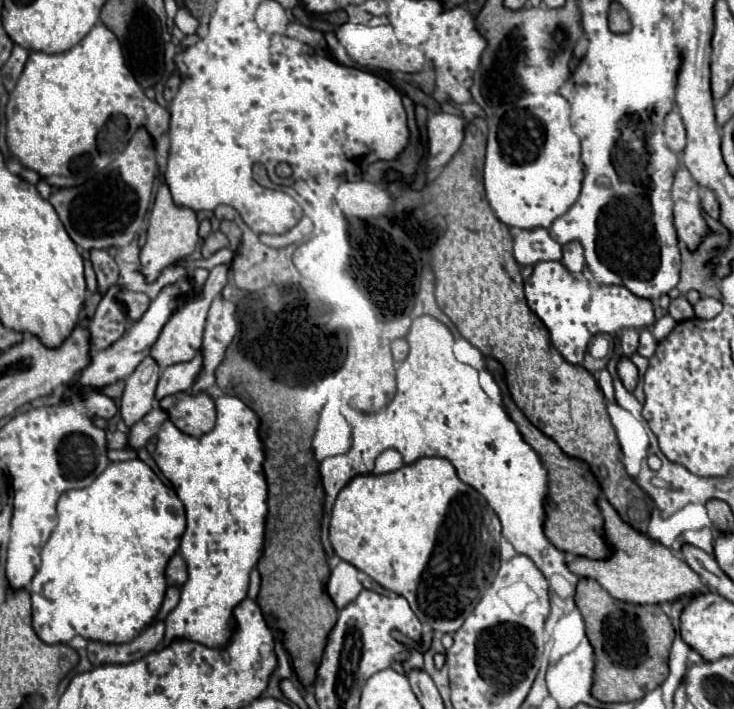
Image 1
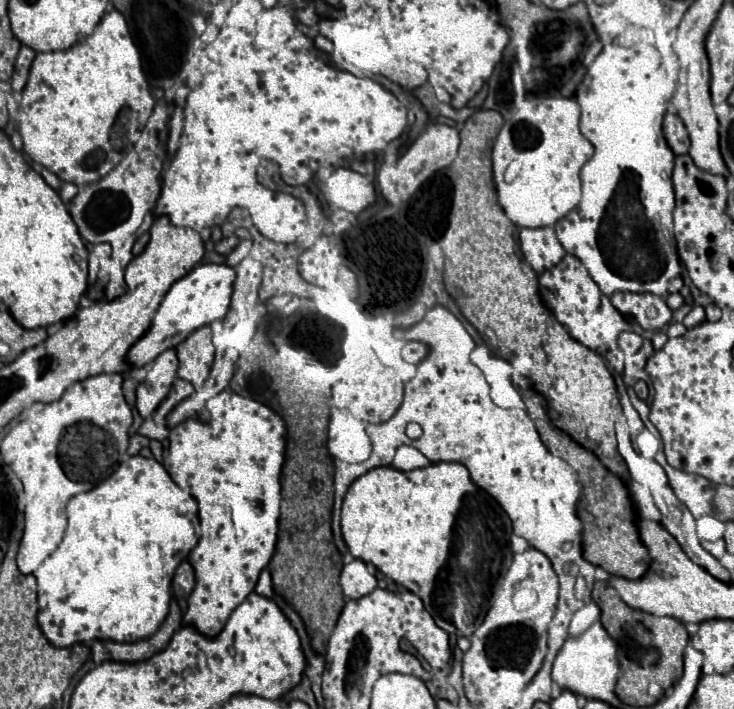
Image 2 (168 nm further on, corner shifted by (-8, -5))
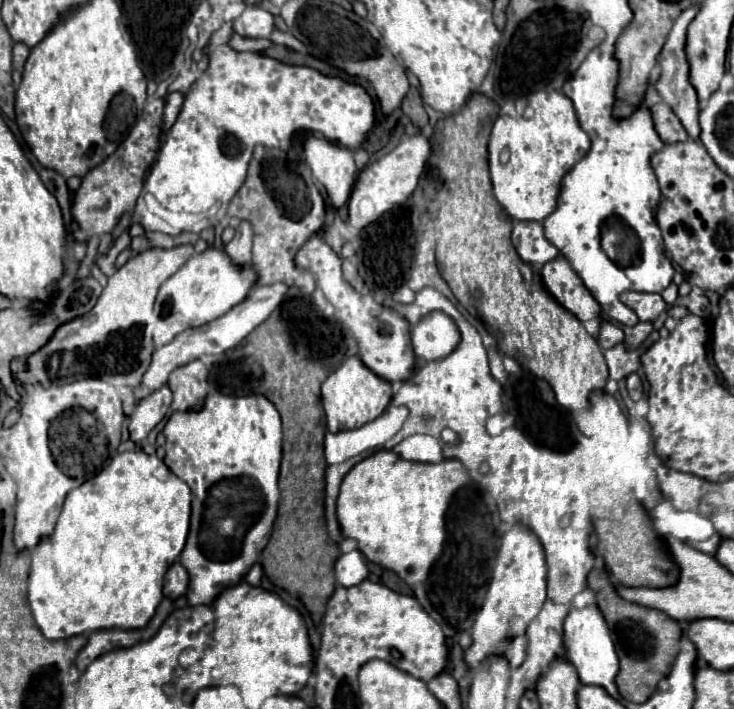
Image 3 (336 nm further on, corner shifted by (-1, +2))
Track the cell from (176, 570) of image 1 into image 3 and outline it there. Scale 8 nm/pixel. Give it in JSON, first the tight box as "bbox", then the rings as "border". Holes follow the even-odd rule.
{"bbox":[163,563,189,599],"border":[[[173,563],[165,573],[165,585],[163,585],[165,597],[177,599],[187,593],[187,587],[189,587],[189,575],[185,567],[181,563]]]}

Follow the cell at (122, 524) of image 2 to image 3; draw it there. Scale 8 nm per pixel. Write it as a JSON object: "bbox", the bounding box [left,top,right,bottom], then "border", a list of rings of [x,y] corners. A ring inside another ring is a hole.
{"bbox":[29,451,191,639],"border":[[[125,451],[119,453],[99,475],[85,481],[83,485],[69,491],[65,505],[61,509],[61,515],[57,519],[55,531],[49,537],[43,537],[37,547],[31,549],[31,571],[29,571],[29,605],[35,617],[35,623],[39,625],[41,633],[47,639],[67,639],[73,635],[83,635],[97,629],[143,629],[151,617],[155,615],[157,605],[163,599],[163,575],[169,567],[169,563],[175,563],[181,555],[189,531],[189,515],[191,515],[191,491],[183,479],[179,479],[157,455],[147,455],[143,451]]]}

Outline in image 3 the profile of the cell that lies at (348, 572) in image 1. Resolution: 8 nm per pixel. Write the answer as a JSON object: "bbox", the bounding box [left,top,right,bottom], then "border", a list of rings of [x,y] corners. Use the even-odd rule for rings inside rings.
{"bbox":[335,551,369,587],"border":[[[361,551],[345,553],[335,563],[335,577],[337,577],[337,583],[343,587],[359,585],[363,579],[367,579],[367,573],[369,573],[367,561]]]}

